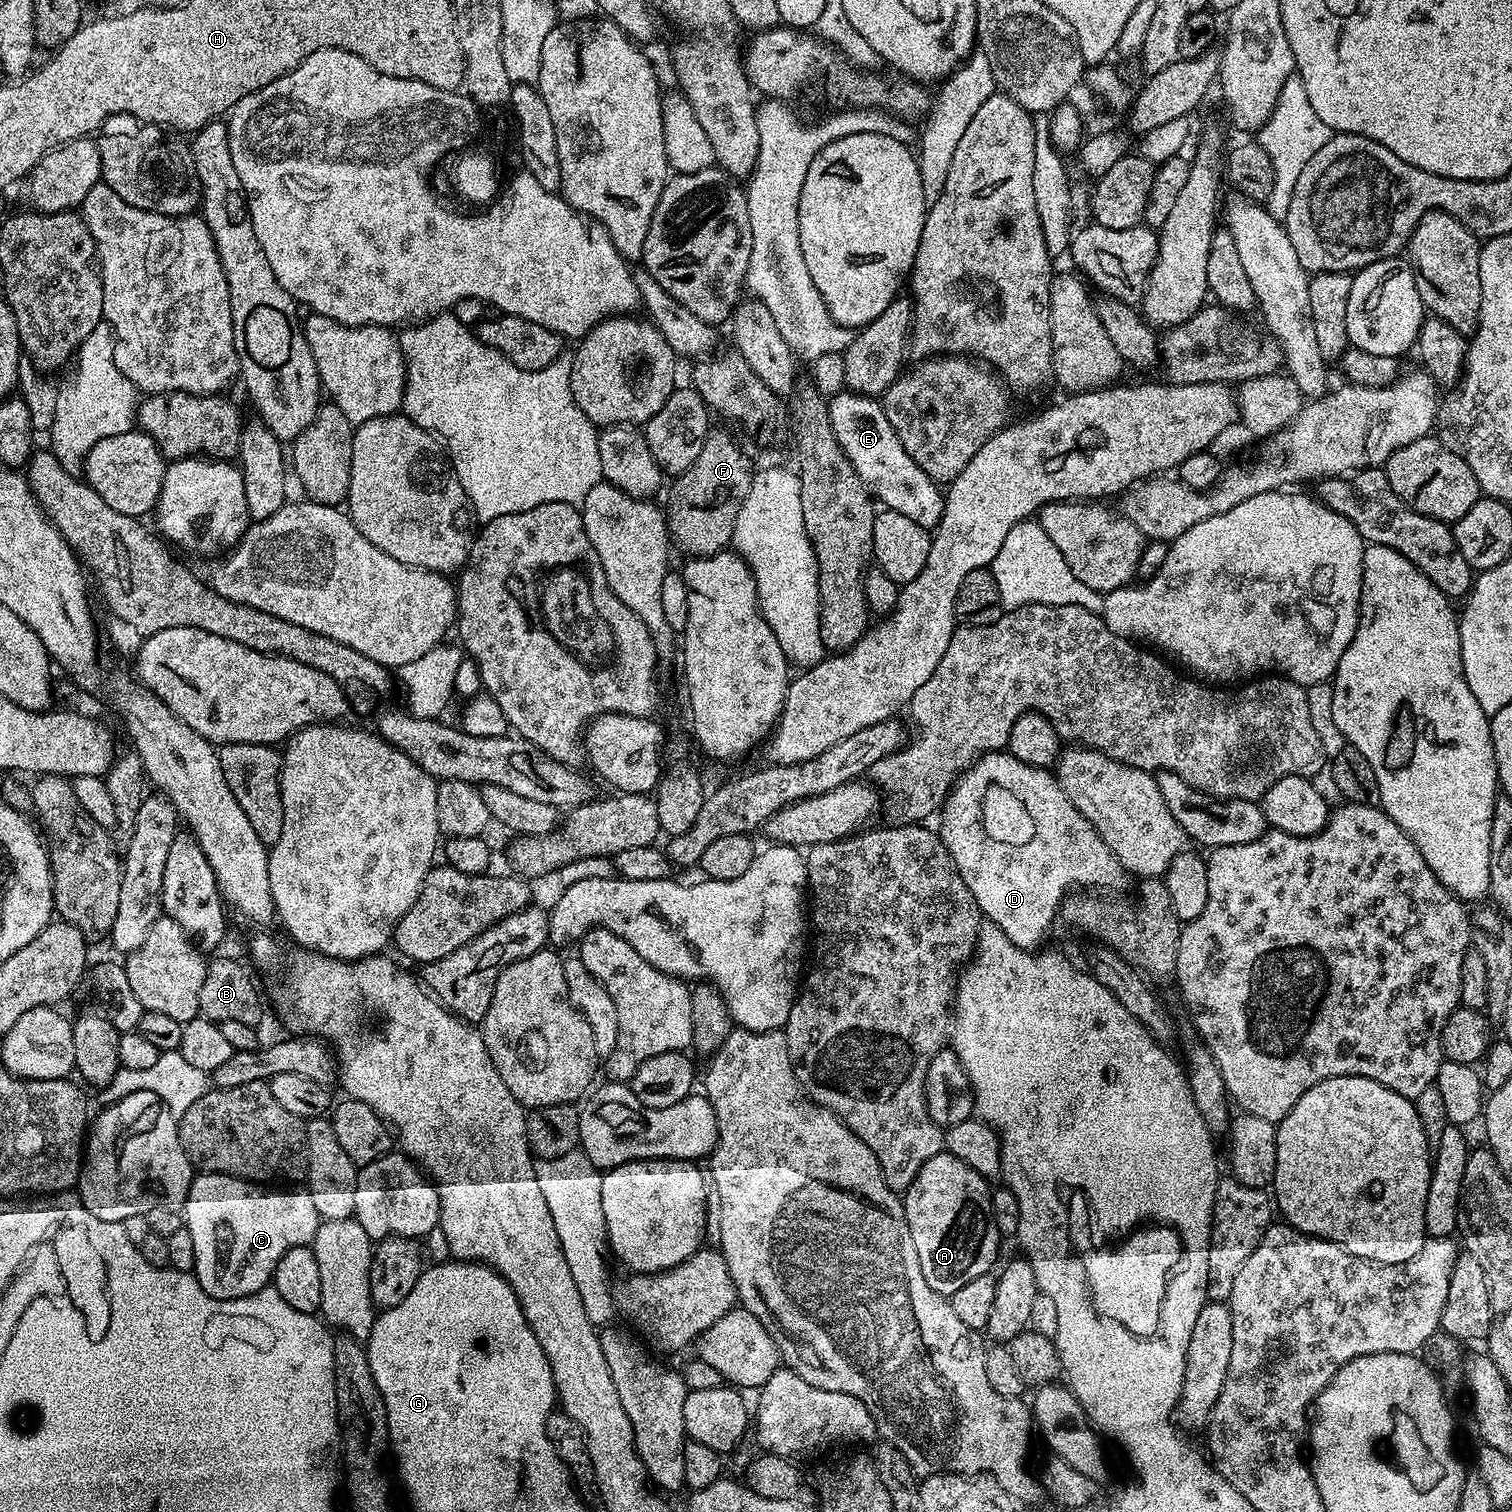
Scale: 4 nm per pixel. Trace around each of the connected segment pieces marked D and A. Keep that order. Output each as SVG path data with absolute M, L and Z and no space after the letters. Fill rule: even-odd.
M1007 750L987 752L979 760L975 760L965 772L962 772L960 779L952 785L952 791L948 793L939 809L939 816L938 835L940 841L946 846L954 866L958 866L958 874L962 874L962 882L966 882L966 886L970 886L970 894L974 894L974 902L980 908L981 917L987 923L1000 928L1002 934L1006 934L1006 938L1010 938L1010 942L1014 942L1014 946L1019 948L1036 950L1043 945L1040 943L1047 938L1052 923L1058 920L1060 905L1073 890L1099 890L1104 894L1120 894L1123 893L1120 891L1127 886L1128 880L1130 881L1129 873L1124 871L1122 862L1118 862L1118 858L1110 850L1110 846L1106 846L1106 842L1102 842L1102 838L1096 833L1096 827L1076 809L1074 802L1070 802L1070 798L1066 798L1066 790L1062 790L1055 775L1044 768L1031 768L1026 762L1020 762L1018 758L1014 758Z
M948 1151L939 1152L914 1178L914 1182L903 1193L904 1213L910 1226L910 1238L914 1238L914 1250L918 1250L918 1263L922 1266L922 1278L930 1282L930 1290L952 1297L954 1290L966 1286L973 1278L992 1272L992 1263L1000 1252L1002 1237L994 1226L992 1217L992 1193L989 1181L978 1175L966 1162L958 1162Z

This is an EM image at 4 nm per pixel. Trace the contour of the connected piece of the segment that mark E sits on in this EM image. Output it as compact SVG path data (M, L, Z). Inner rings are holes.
M843 390L828 400L828 413L838 446L844 451L850 466L854 466L873 501L898 514L906 514L906 518L918 522L918 526L935 529L942 518L945 493L941 485L929 478L918 462L906 454L902 442L898 442L898 434L894 434L894 426L890 426L886 418L883 403L871 396Z

